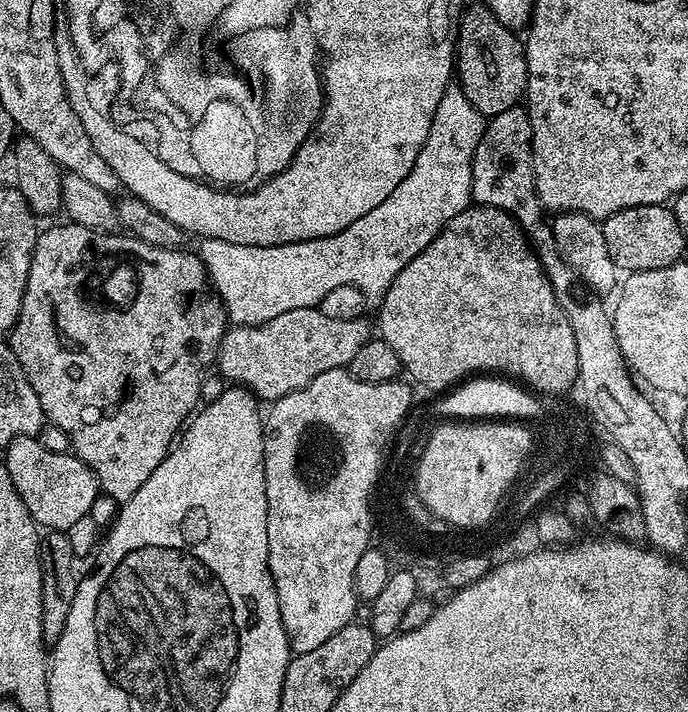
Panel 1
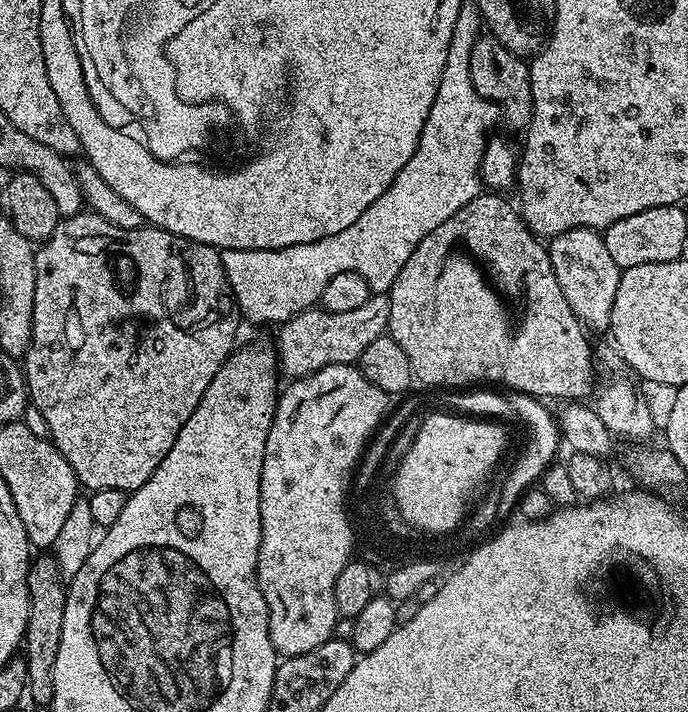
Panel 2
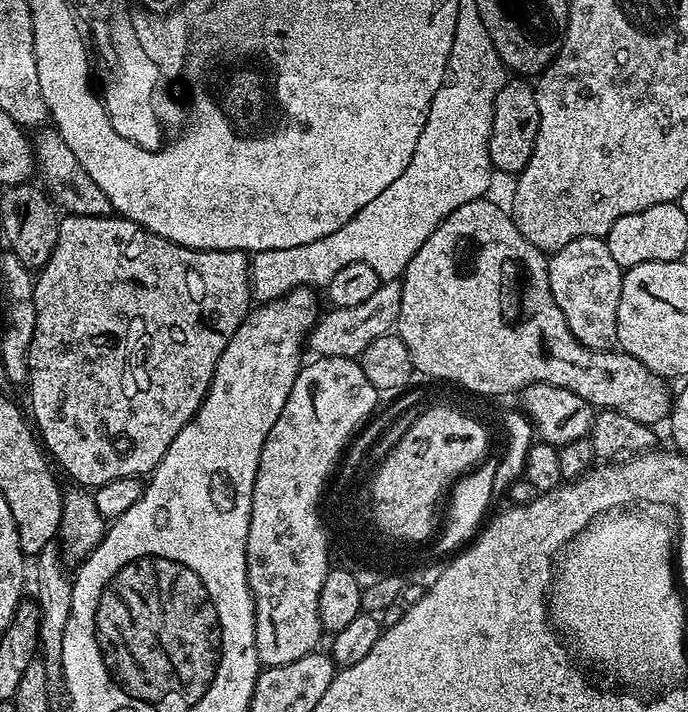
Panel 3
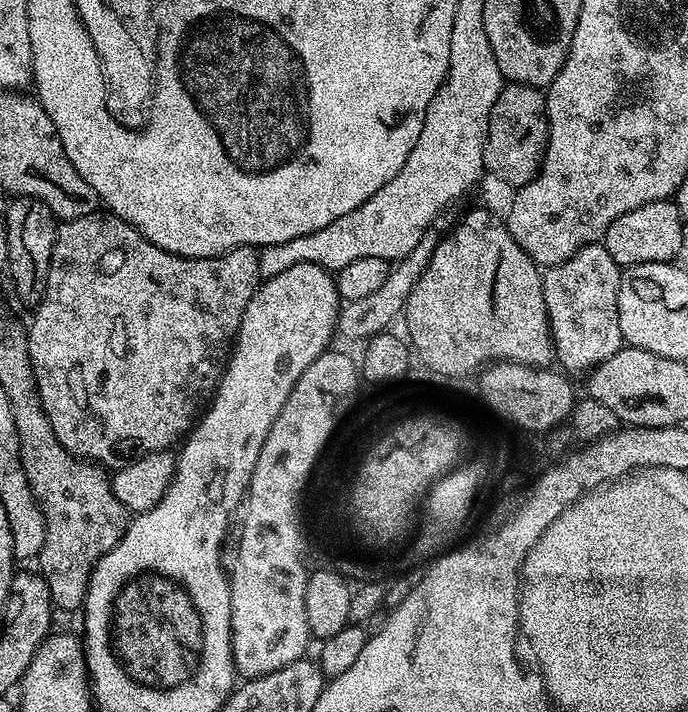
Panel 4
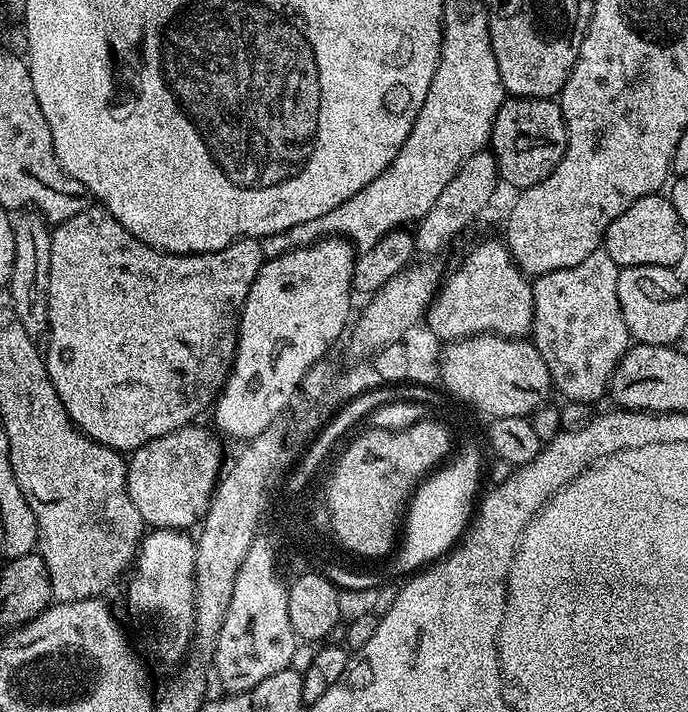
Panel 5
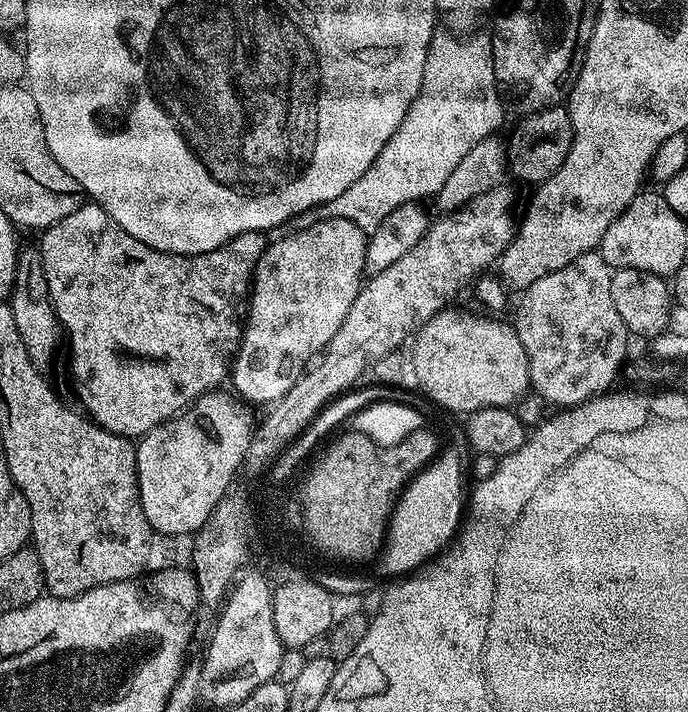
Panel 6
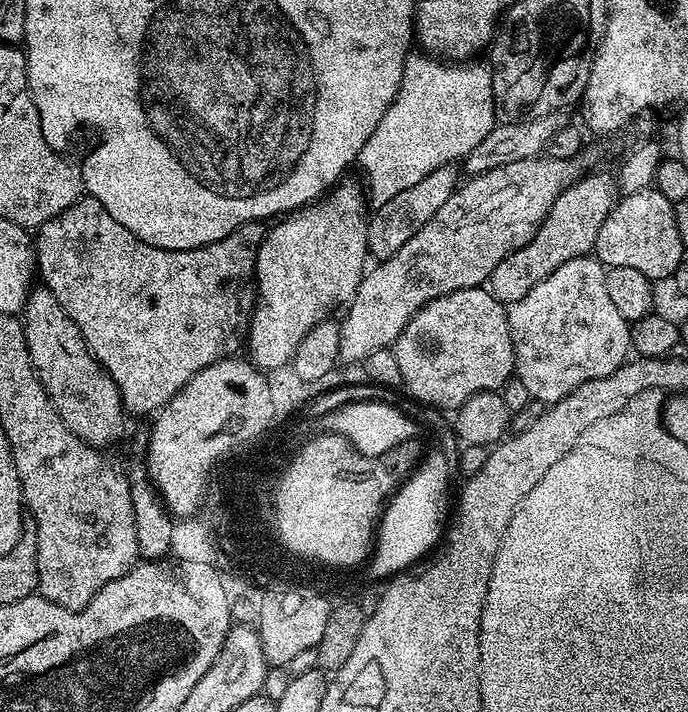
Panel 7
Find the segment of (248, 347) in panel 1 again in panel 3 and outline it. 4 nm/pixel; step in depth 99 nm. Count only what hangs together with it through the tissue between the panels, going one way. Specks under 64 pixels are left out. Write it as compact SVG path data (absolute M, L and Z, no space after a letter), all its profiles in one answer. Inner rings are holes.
M389 280L381 283L378 290L374 290L371 298L366 298L359 306L349 308L332 308L328 313L317 319L316 325L308 333L306 341L309 349L316 351L317 357L337 356L338 358L359 358L362 350L374 342L374 338L389 335L396 327L398 310L402 306L402 290L400 280Z

